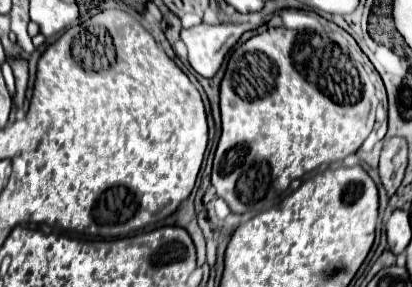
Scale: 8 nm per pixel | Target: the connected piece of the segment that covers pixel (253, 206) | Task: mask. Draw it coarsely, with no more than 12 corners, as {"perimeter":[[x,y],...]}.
{"perimeter":[[335,23],[231,53],[211,181],[233,213],[363,145],[379,103]]}

